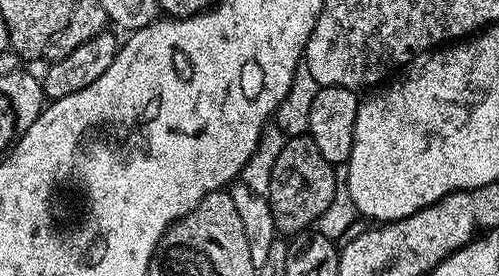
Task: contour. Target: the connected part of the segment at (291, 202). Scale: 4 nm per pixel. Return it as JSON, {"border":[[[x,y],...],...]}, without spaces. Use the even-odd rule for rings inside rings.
{"border":[[[289,137],[282,153],[275,160],[270,173],[270,185],[266,194],[268,206],[274,215],[277,234],[295,235],[311,230],[319,217],[330,206],[336,189],[335,168],[314,147],[312,138]]]}

